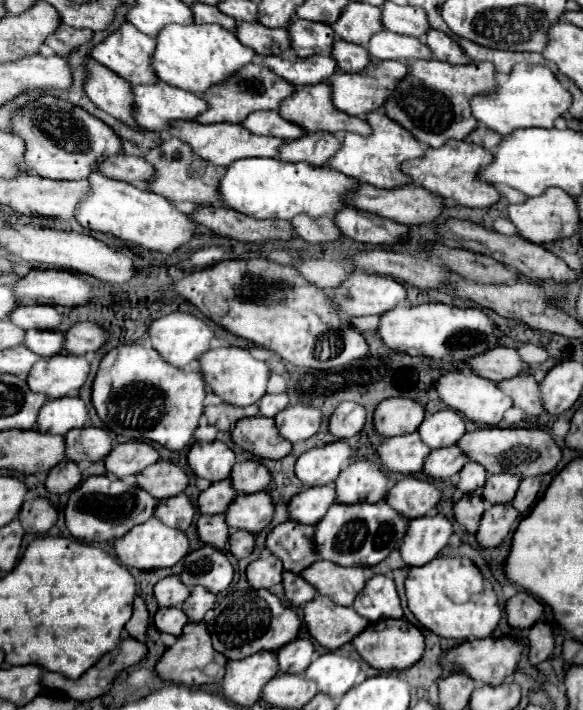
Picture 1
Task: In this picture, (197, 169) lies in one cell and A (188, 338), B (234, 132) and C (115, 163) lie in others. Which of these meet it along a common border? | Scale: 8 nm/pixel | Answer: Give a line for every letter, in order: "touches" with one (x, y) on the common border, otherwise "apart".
A: apart
B: touches (195, 152)
C: touches (153, 167)

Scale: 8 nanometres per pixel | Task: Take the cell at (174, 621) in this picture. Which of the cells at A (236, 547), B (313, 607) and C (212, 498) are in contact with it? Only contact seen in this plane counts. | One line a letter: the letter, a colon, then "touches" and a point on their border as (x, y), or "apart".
A: apart
B: apart
C: apart

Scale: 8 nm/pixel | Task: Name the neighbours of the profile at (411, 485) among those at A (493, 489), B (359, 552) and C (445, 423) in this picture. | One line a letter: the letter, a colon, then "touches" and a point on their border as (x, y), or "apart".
A: apart
B: touches (396, 510)
C: apart

